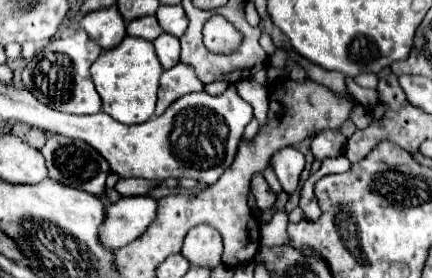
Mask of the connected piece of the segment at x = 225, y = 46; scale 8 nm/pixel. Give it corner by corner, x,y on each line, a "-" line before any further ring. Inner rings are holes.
212,16
204,26
204,44
212,52
232,52
232,48
240,44
240,34
222,16

